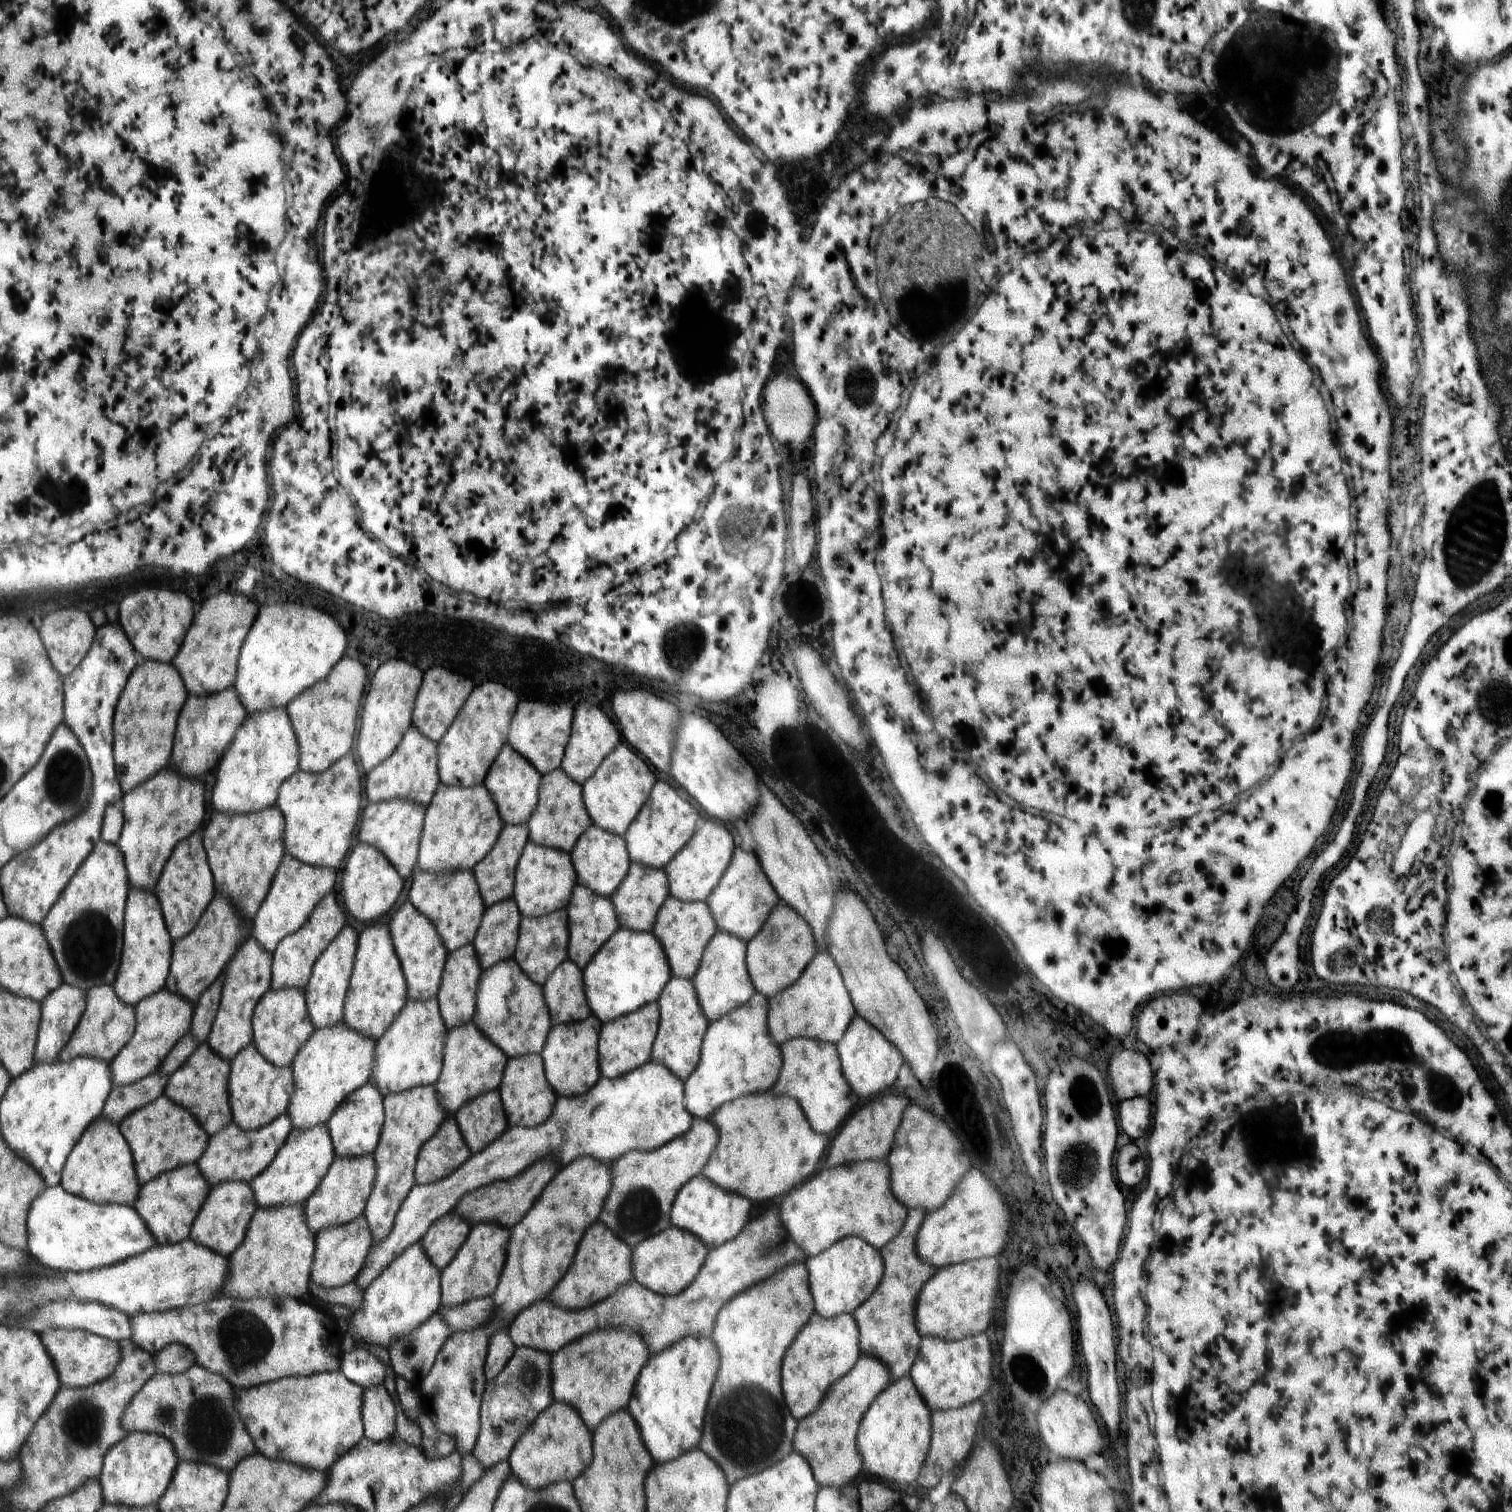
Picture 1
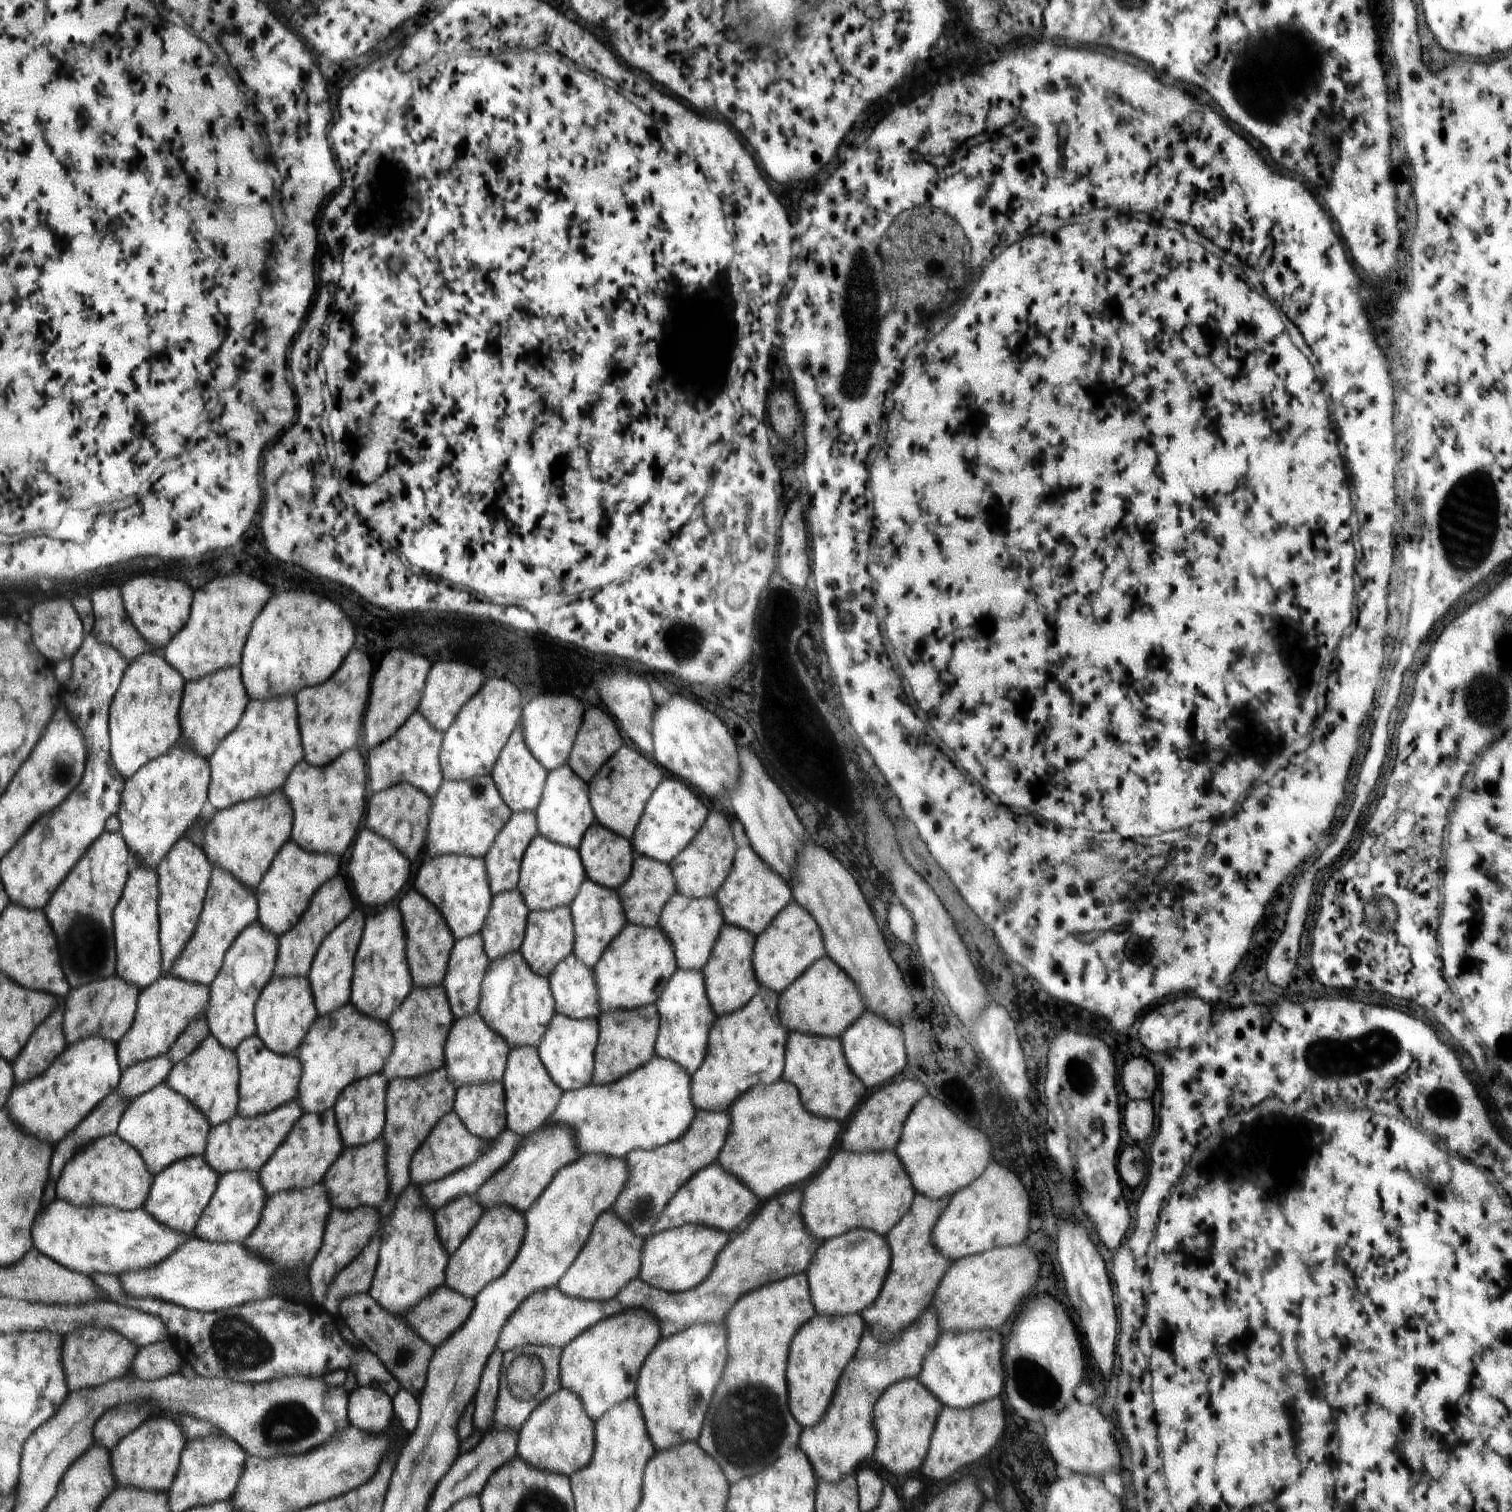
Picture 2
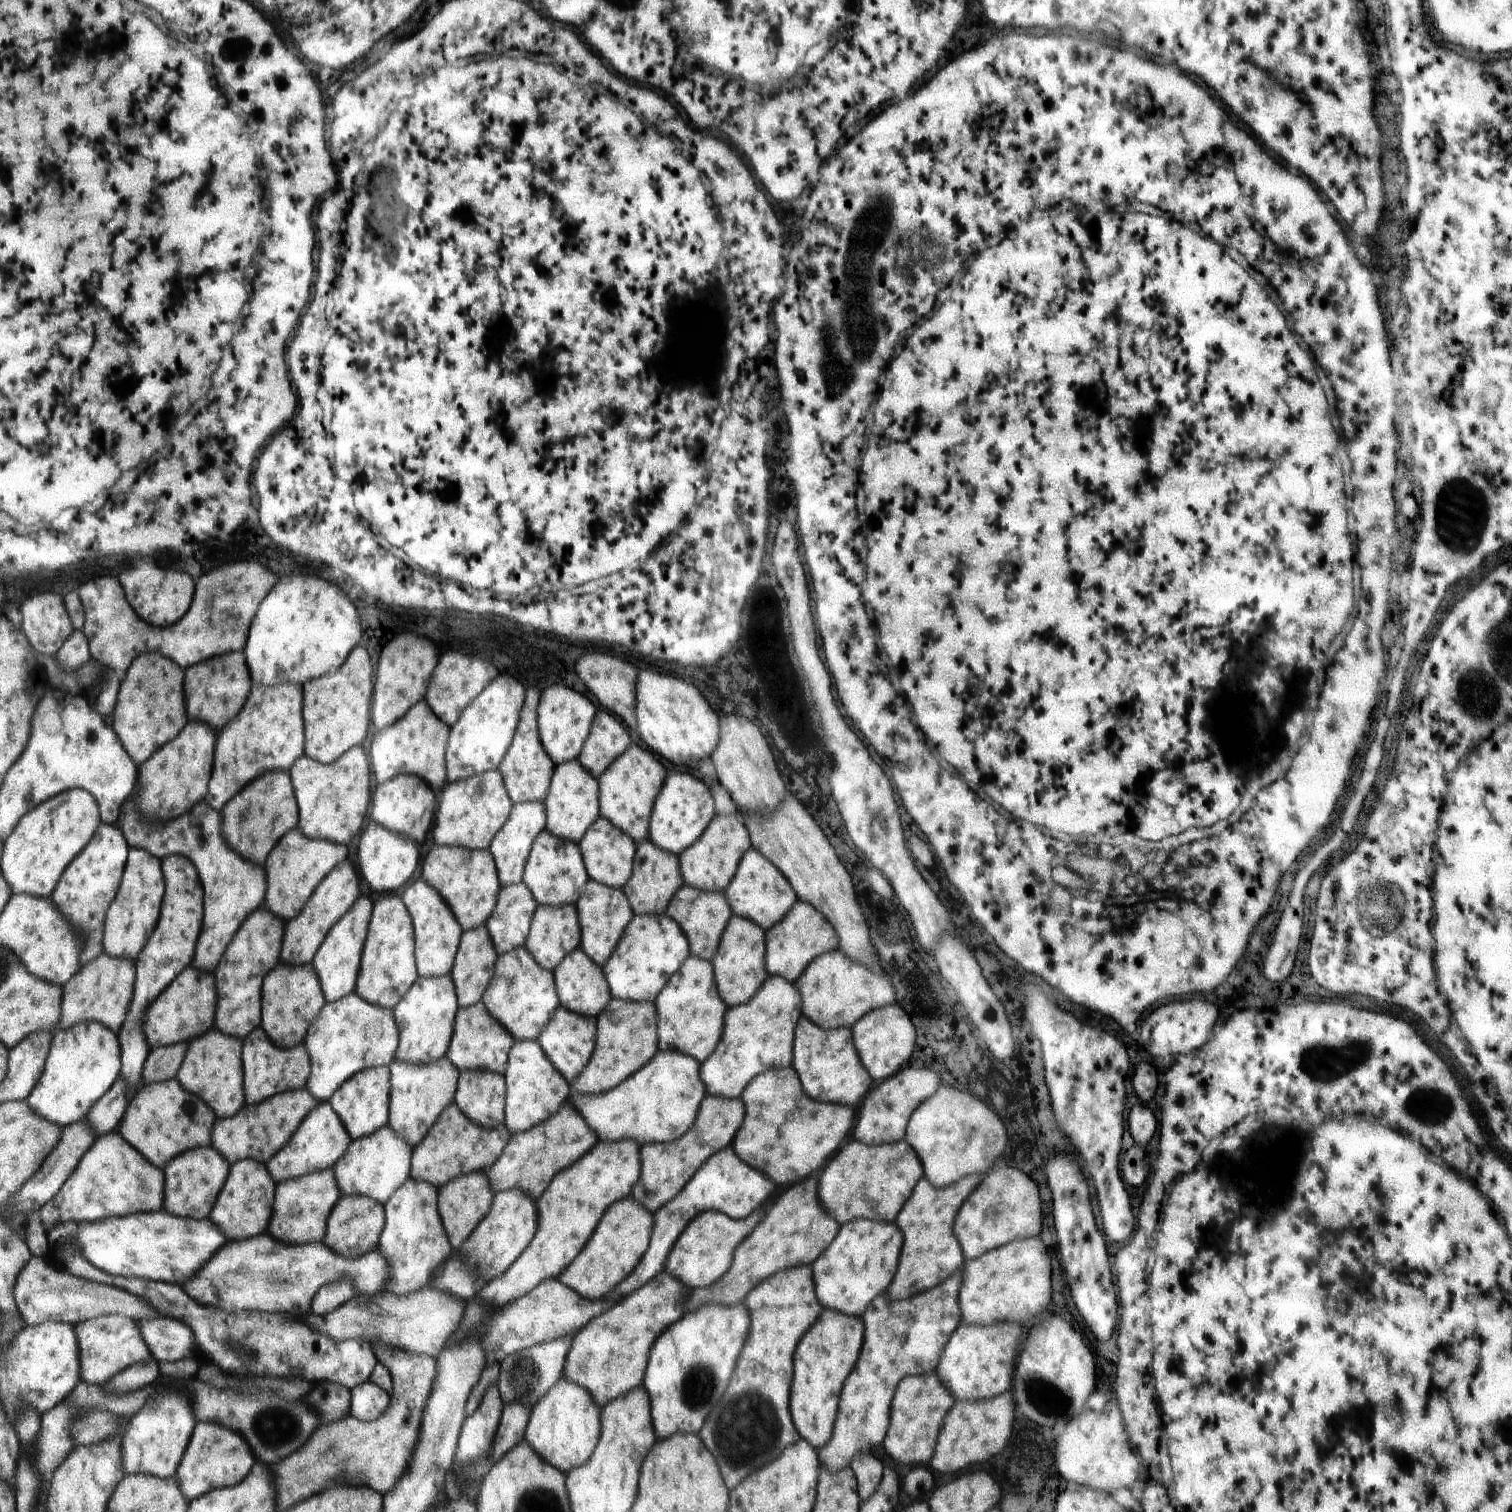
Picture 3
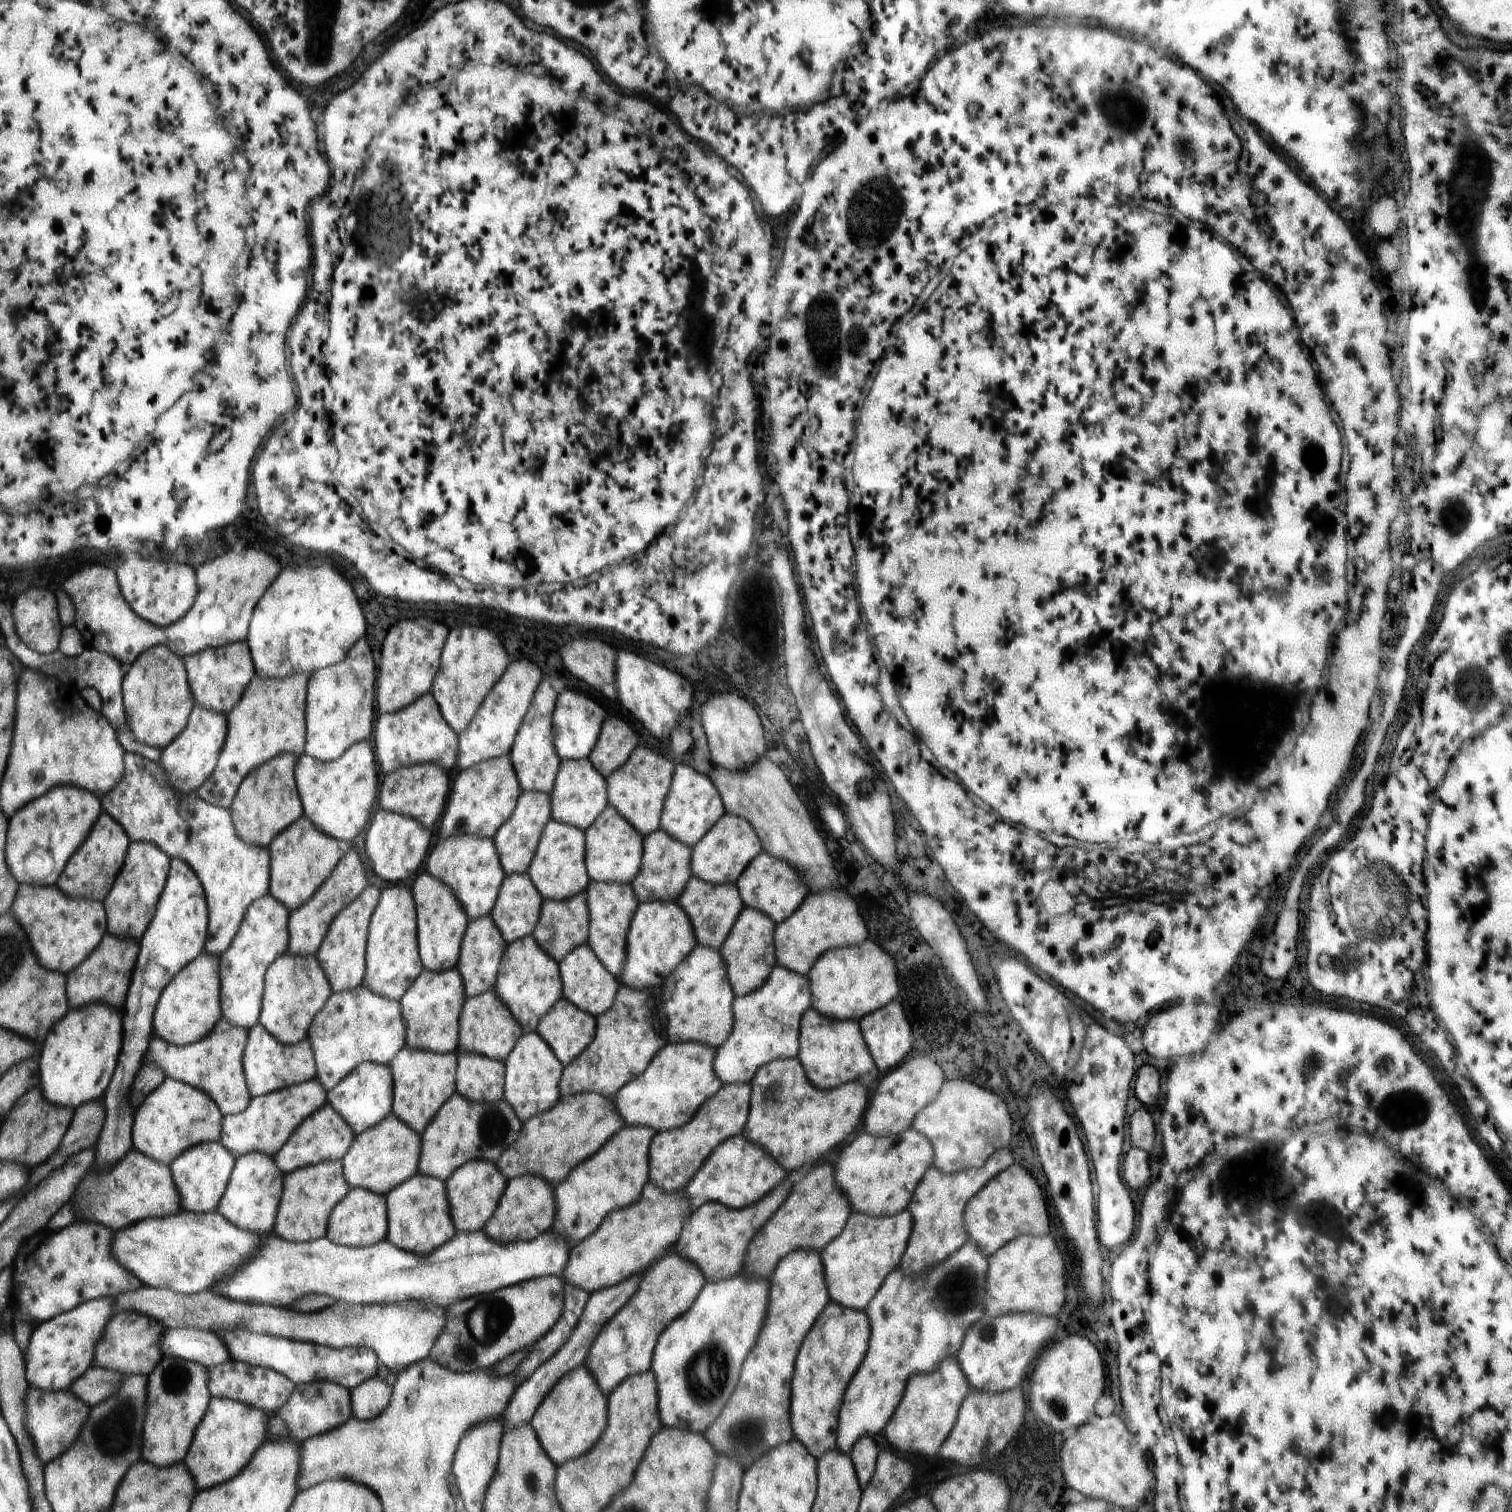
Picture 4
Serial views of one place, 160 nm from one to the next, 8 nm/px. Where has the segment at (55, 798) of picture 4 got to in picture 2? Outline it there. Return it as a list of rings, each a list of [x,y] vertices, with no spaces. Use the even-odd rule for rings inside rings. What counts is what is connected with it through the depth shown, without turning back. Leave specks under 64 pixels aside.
[[[91,631],[71,663],[71,679],[66,683],[63,701],[72,719],[88,740],[89,758],[84,778],[64,803],[54,812],[42,816],[1,860],[2,880],[5,882],[9,899],[33,911],[44,910],[72,867],[106,830],[110,817],[119,814],[125,788],[126,778],[112,763],[109,715],[112,699],[130,661],[111,644],[99,641]]]

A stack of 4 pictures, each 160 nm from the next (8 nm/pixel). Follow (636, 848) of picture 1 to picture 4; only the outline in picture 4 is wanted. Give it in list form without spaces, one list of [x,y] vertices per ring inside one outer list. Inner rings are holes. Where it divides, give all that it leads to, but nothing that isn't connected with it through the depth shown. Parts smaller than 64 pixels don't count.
[[[679,763],[663,804],[661,829],[680,840],[682,844],[694,847],[724,813],[724,801],[713,781],[689,765]]]

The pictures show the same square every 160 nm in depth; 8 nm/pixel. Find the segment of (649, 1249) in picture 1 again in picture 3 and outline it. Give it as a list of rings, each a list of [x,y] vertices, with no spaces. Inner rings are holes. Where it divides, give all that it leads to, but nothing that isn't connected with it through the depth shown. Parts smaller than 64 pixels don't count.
[[[764,1210],[753,1212],[748,1218],[742,1220],[730,1218],[716,1211],[701,1212],[681,1232],[680,1238],[674,1243],[665,1262],[665,1271],[690,1290],[709,1287],[729,1271],[733,1262],[733,1252],[754,1230],[754,1226],[760,1222],[762,1216],[764,1216]]]

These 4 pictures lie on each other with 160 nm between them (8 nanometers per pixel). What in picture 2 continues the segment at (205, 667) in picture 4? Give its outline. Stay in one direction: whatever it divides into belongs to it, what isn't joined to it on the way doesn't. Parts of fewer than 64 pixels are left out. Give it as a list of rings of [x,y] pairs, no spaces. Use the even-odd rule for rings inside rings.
[[[238,666],[217,671],[204,679],[187,682],[185,687],[186,700],[181,700],[183,738],[196,755],[208,759],[220,742],[238,726],[249,704],[249,695],[241,679],[241,668]]]

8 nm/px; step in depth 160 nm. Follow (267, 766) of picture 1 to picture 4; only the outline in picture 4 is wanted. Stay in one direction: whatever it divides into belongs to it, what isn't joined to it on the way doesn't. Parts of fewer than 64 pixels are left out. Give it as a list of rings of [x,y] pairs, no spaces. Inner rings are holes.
[[[294,674],[290,678],[274,678],[274,682],[272,678],[254,676],[240,702],[226,716],[227,720],[230,720],[230,732],[226,732],[225,738],[226,748],[221,748],[222,760],[217,760],[218,772],[214,772],[214,776],[209,776],[205,780],[206,788],[202,788],[202,792],[197,792],[202,800],[209,801],[210,804],[220,808],[229,809],[240,790],[238,786],[248,778],[254,768],[264,766],[278,755],[290,752],[300,756],[304,752],[304,736],[306,736],[304,710],[306,710],[306,692],[308,692],[306,682],[308,682],[306,674],[298,674],[298,676]]]

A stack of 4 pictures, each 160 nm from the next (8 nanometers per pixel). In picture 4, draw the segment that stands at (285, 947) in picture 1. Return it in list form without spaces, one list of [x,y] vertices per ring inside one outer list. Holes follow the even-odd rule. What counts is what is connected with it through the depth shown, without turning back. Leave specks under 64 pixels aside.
[[[352,846],[338,864],[338,872],[334,872],[334,876],[330,876],[325,881],[325,885],[313,896],[313,899],[289,914],[289,954],[293,956],[317,955],[334,918],[352,900],[355,900],[366,886],[368,886],[366,866],[362,864],[360,856],[356,854]]]

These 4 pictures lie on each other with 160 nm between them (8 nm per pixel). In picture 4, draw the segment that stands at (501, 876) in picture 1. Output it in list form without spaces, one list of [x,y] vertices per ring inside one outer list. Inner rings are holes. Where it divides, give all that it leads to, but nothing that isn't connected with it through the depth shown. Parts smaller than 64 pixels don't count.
[[[522,792],[518,797],[516,810],[510,815],[508,822],[504,824],[493,836],[498,853],[501,854],[502,869],[506,875],[522,874],[529,871],[530,864],[537,854],[538,844],[541,842],[542,831],[545,830],[552,818],[552,797],[543,792]]]

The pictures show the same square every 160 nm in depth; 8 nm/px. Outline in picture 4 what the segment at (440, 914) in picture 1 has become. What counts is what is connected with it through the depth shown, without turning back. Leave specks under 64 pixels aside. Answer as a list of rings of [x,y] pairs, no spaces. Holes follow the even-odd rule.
[[[474,835],[442,838],[430,852],[424,870],[434,878],[442,880],[452,888],[454,896],[461,901],[469,921],[491,914],[496,907],[497,896],[505,882],[506,872],[502,869],[501,854],[493,838]]]

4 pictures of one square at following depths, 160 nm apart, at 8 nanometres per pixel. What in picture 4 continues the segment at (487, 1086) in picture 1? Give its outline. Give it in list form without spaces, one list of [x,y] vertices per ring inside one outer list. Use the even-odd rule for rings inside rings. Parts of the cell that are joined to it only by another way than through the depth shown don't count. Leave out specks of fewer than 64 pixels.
[[[490,989],[465,1000],[461,1014],[461,1040],[457,1052],[476,1052],[504,1063],[517,1047],[517,1041],[523,1034],[518,1018],[498,998],[496,990]]]

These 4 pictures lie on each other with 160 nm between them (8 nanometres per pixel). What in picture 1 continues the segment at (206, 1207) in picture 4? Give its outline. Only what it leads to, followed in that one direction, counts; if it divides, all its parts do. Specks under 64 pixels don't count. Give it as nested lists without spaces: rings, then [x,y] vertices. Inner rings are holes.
[[[197,1163],[165,1172],[141,1186],[136,1202],[132,1203],[138,1216],[148,1224],[158,1245],[181,1243],[192,1234],[192,1226],[201,1212],[208,1194],[212,1190],[209,1181],[197,1167]]]

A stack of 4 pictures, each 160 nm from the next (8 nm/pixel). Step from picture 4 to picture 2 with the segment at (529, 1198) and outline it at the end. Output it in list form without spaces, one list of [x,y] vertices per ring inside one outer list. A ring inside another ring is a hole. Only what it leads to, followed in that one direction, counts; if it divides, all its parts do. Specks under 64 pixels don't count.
[[[508,1205],[485,1209],[472,1234],[458,1247],[457,1252],[450,1256],[445,1286],[464,1296],[476,1298],[486,1286],[493,1280],[500,1279],[512,1266],[524,1242],[525,1232],[525,1216],[517,1209]]]

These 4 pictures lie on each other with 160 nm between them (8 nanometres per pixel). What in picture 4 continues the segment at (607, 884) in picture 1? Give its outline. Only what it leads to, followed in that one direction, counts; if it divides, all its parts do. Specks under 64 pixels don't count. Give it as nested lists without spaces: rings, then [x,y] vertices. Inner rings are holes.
[[[612,805],[585,832],[586,860],[591,881],[632,884],[641,871],[645,856],[645,838]]]

